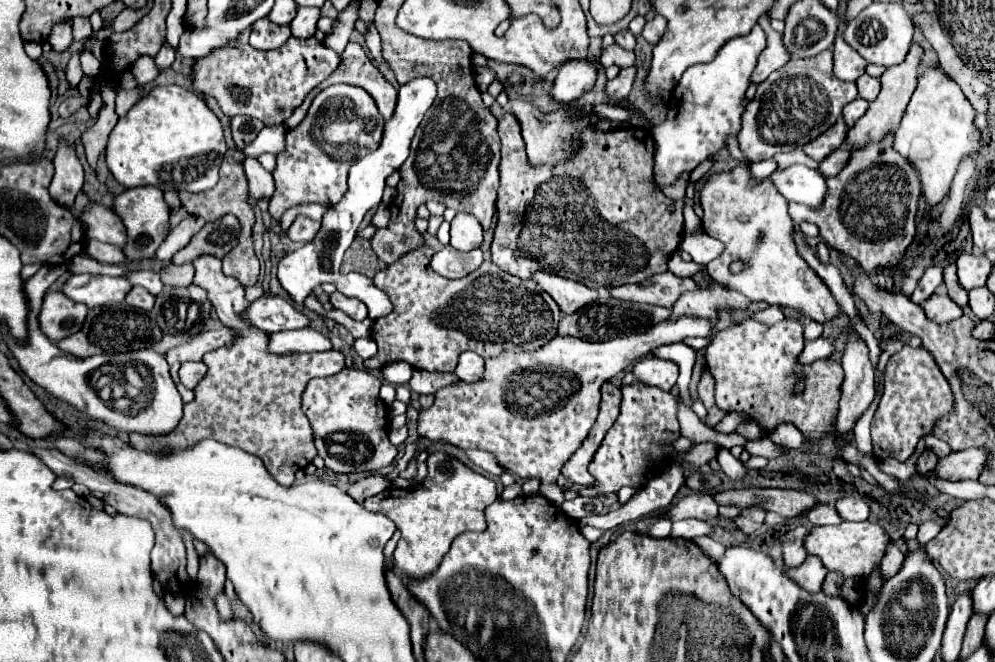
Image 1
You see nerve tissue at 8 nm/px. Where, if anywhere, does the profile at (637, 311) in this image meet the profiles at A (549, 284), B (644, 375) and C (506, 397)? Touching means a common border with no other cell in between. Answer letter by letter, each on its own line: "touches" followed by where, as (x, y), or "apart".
A: touches (584, 307)
B: apart
C: touches (612, 337)

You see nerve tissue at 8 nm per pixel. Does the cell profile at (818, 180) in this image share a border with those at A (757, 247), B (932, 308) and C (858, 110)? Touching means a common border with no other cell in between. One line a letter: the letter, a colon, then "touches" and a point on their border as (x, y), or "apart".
A: touches (778, 191)
B: apart
C: apart

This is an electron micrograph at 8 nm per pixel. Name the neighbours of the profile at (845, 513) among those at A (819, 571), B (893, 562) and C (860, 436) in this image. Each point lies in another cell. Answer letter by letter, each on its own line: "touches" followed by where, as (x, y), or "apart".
A: apart
B: apart
C: apart

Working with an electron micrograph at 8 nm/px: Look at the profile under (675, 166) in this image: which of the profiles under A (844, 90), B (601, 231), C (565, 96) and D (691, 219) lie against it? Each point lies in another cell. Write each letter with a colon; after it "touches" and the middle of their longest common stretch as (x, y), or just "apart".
A: touches (742, 118)
B: touches (652, 164)
C: apart
D: apart

